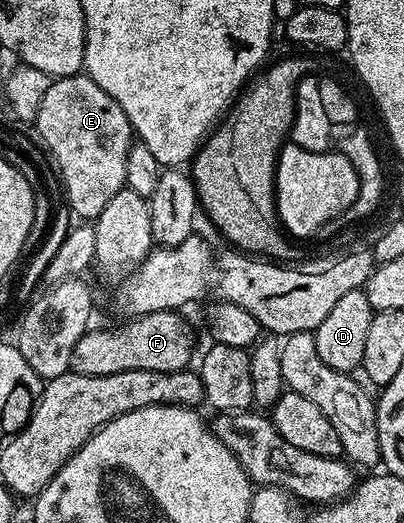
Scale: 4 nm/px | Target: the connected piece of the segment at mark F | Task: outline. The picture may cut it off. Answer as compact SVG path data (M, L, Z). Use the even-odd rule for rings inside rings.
M179 311L139 315L127 326L110 330L89 329L74 346L70 372L80 375L116 375L122 371L172 372L185 370L191 365L194 334Z

